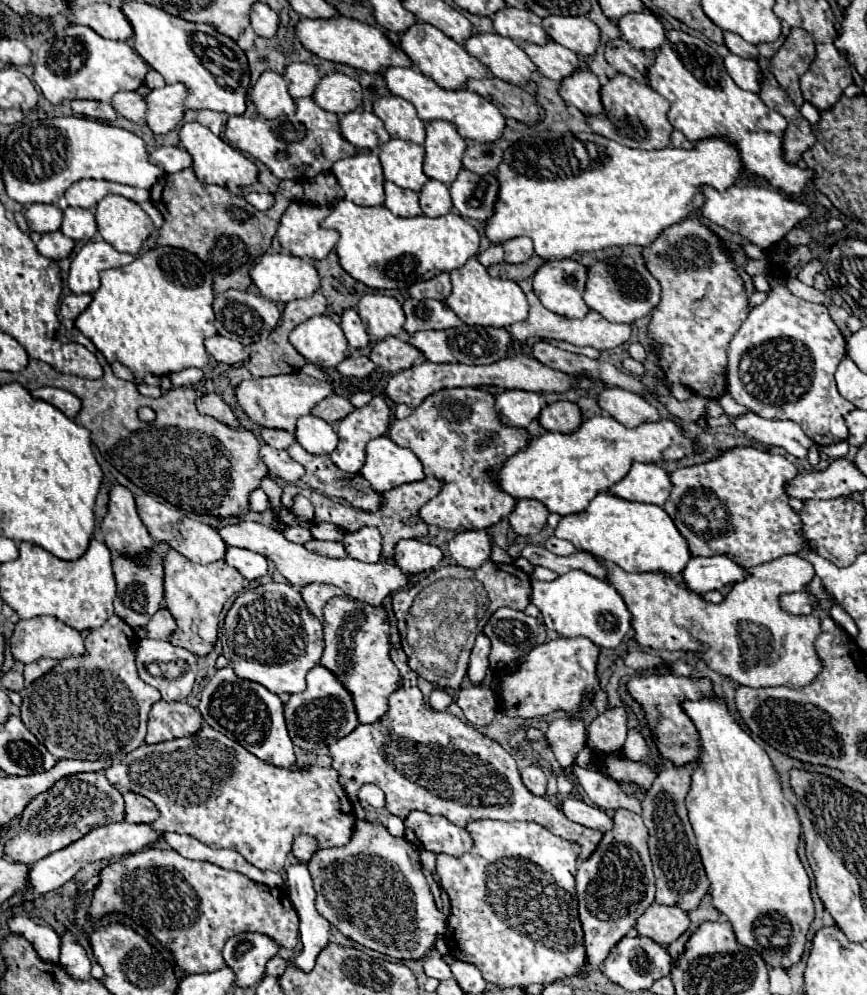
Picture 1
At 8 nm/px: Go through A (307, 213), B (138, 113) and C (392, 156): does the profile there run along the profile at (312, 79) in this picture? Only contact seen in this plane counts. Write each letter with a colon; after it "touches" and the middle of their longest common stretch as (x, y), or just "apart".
A: apart
B: apart
C: apart

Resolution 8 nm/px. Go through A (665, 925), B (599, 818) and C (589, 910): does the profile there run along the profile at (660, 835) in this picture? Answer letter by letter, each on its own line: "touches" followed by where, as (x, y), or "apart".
A: touches (671, 905)
B: apart
C: touches (650, 855)

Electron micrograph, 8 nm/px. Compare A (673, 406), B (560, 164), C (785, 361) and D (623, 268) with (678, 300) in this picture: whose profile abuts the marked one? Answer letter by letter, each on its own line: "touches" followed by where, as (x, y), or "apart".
A: touches (702, 395)
B: touches (666, 228)
C: touches (727, 349)
D: touches (657, 282)

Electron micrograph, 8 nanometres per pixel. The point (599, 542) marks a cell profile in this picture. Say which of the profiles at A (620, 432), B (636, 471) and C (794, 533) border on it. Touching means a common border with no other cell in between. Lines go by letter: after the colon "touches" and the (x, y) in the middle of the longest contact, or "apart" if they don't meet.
A: touches (586, 506)
B: touches (634, 500)
C: touches (678, 530)

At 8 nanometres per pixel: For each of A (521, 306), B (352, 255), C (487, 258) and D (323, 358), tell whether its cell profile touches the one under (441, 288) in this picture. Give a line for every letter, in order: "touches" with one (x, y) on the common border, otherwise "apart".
A: touches (450, 285)
B: touches (428, 278)
C: apart
D: apart

